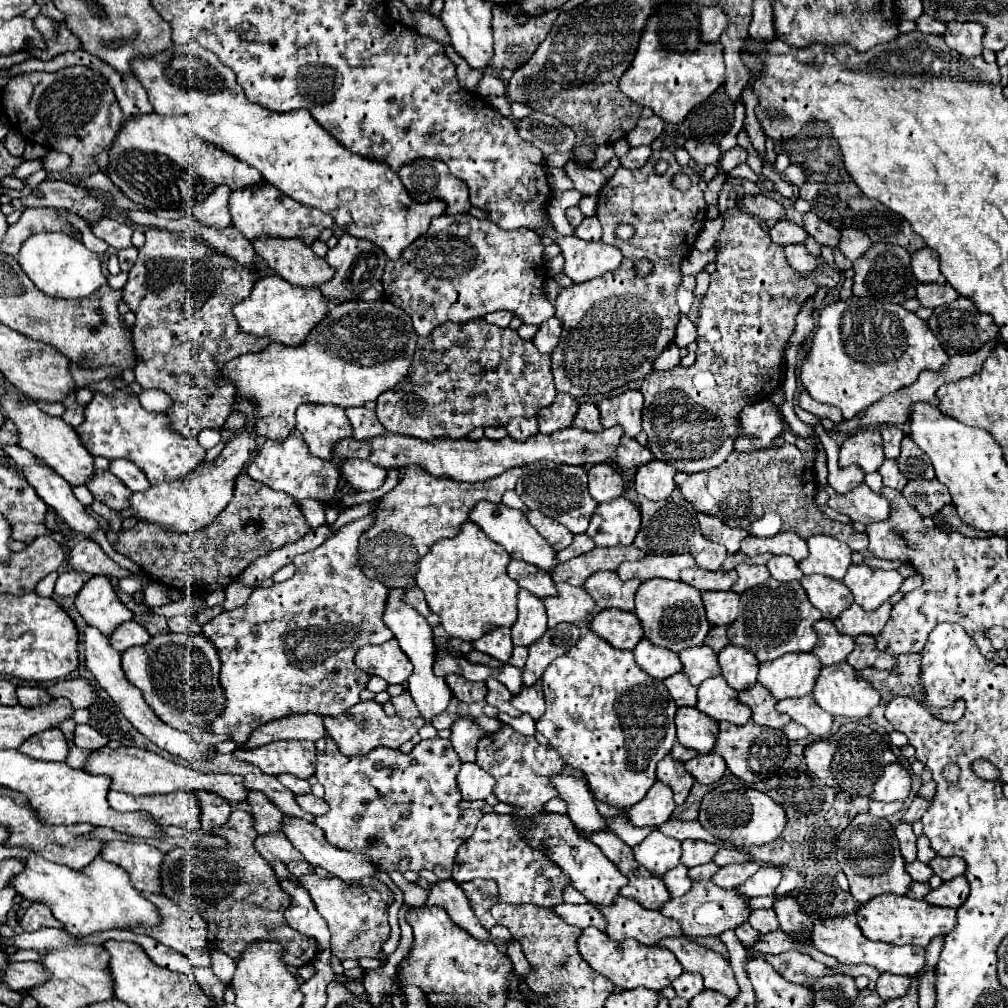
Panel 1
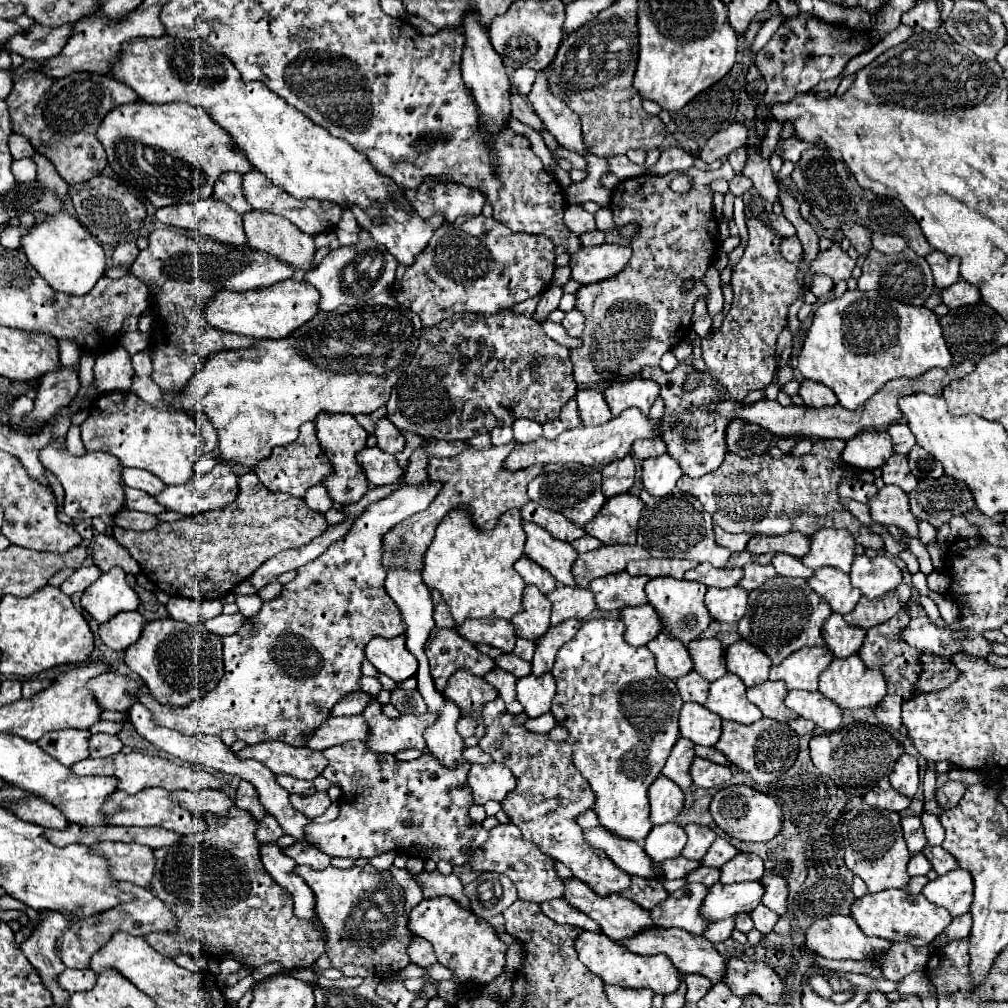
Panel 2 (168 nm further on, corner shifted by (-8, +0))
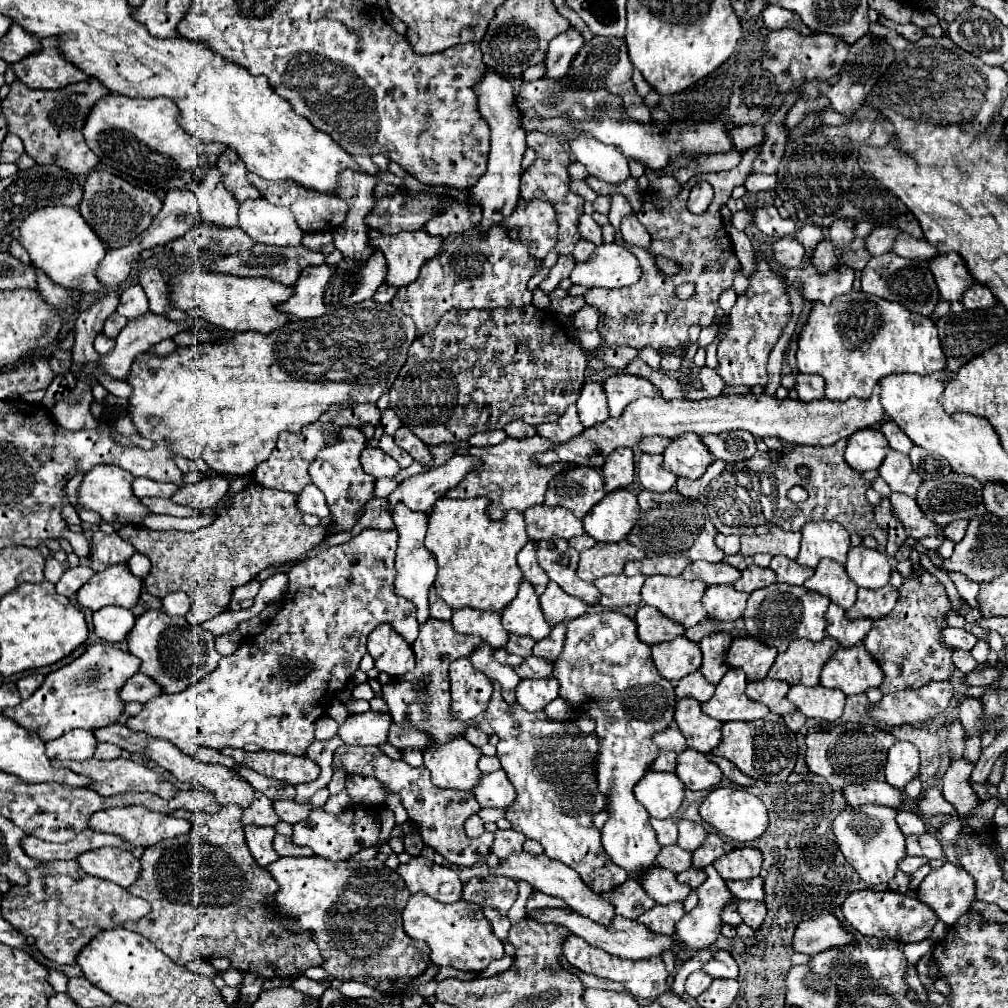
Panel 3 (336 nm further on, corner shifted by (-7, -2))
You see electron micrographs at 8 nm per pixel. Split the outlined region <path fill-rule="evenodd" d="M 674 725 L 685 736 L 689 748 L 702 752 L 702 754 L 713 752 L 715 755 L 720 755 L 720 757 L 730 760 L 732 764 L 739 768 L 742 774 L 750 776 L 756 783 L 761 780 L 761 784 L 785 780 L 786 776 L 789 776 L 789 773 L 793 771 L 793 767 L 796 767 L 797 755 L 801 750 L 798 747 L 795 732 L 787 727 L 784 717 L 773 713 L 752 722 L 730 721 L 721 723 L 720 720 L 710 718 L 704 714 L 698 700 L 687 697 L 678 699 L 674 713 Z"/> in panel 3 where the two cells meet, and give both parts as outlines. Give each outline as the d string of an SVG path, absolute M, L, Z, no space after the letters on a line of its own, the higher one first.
M695 698L678 699L674 725L685 736L687 746L702 754L713 752L721 743L723 723L704 714Z
M770 713L765 718L752 722L730 721L723 723L721 743L713 753L730 760L742 774L750 776L756 783L773 783L785 780L796 767L798 747L795 732L785 723L784 717Z

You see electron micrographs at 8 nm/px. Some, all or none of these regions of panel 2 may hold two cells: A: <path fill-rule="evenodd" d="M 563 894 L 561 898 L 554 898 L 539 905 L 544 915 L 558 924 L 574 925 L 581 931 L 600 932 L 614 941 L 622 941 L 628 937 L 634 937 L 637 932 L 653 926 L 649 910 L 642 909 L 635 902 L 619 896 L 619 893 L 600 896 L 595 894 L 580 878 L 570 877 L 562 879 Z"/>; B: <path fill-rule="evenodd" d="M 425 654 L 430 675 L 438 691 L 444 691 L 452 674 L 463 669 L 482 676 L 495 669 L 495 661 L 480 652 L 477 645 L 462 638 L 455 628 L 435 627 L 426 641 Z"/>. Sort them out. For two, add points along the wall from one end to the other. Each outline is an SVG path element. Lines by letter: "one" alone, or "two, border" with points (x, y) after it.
A: two, border (561, 897), (585, 913), (600, 930)
B: one

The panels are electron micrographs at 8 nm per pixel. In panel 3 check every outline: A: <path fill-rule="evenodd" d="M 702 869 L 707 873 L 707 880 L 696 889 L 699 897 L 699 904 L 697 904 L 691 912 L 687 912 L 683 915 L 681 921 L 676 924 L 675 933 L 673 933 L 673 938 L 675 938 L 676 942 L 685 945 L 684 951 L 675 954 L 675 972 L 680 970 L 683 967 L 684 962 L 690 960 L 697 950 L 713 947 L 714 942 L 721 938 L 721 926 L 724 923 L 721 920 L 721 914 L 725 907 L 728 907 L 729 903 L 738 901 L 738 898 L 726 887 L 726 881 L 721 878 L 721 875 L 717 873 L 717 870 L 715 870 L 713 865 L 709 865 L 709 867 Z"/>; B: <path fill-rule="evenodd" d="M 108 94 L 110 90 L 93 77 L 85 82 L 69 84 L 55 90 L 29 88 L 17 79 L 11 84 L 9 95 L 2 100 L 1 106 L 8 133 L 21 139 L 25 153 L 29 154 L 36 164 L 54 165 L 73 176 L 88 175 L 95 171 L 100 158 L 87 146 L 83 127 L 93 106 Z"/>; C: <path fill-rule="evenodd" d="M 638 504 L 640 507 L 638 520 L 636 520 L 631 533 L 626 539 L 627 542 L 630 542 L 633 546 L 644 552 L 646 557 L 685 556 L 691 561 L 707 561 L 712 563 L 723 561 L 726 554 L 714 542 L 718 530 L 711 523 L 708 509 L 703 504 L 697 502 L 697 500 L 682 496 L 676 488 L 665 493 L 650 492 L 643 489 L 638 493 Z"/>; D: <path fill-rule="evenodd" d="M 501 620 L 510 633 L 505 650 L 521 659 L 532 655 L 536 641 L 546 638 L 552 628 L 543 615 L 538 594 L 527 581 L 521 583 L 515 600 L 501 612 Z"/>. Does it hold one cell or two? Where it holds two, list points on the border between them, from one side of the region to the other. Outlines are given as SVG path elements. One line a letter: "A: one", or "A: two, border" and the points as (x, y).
A: one
B: one
C: one
D: two, border (510, 634), (526, 635), (536, 640)

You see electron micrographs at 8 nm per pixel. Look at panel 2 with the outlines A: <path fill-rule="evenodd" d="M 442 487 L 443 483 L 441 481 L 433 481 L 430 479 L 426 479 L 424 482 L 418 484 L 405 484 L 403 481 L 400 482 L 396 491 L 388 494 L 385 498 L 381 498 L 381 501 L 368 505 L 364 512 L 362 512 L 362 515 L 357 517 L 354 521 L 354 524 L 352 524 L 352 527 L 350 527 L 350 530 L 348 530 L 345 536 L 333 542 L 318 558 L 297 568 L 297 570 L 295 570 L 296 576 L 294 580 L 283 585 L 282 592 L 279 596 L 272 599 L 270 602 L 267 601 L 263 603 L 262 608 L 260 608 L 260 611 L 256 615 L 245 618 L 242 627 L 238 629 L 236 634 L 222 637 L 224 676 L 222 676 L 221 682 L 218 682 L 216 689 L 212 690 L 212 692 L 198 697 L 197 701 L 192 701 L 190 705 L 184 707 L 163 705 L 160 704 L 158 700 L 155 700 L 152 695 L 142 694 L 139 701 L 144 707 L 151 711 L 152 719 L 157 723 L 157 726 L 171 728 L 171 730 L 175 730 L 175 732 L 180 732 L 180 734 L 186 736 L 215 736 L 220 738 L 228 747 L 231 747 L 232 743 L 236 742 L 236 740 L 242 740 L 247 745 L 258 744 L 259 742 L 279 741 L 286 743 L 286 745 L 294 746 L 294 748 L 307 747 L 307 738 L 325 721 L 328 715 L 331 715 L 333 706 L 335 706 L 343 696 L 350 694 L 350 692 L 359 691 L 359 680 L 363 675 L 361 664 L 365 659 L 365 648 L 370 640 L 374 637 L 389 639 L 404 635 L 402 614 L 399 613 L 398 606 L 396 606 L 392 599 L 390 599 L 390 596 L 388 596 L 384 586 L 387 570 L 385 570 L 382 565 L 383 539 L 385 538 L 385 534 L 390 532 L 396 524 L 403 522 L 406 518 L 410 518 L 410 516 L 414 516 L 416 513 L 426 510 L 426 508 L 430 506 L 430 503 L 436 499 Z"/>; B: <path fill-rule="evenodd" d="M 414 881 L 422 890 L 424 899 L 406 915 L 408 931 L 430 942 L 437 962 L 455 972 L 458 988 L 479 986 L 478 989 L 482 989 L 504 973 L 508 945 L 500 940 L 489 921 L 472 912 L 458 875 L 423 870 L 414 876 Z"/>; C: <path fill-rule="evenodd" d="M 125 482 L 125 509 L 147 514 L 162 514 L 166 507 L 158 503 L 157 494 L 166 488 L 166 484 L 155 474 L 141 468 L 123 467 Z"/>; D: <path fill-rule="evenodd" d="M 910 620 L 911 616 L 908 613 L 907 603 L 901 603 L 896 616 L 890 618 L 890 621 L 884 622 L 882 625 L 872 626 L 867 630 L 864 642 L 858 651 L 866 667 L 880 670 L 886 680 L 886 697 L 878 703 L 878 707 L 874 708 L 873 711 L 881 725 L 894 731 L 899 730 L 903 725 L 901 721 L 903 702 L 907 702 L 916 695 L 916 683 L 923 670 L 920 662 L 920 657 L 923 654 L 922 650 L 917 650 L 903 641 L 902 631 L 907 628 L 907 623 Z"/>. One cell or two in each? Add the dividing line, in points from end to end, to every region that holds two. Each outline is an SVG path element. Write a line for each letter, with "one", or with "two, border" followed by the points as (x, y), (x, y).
A: one
B: two, border (424, 899), (438, 895), (448, 895), (469, 909)
C: two, border (125, 486), (142, 489), (155, 497)
D: one

